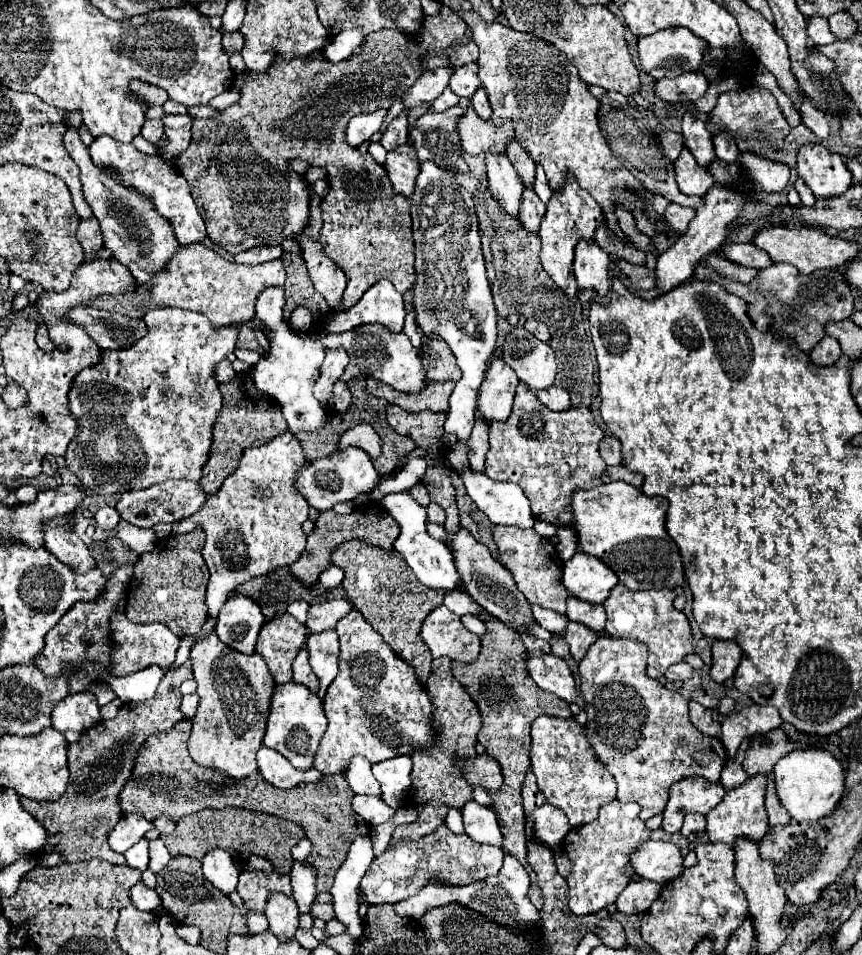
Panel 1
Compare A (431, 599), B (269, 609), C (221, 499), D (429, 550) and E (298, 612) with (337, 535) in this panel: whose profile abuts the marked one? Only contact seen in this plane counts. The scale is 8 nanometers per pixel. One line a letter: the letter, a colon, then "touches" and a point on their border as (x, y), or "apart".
A: touches (360, 541)
B: touches (297, 578)
C: touches (302, 552)
D: touches (394, 519)
E: apart

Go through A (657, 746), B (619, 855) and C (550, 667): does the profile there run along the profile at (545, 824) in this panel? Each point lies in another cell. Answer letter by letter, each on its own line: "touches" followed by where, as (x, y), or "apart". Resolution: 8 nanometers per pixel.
A: apart
B: touches (565, 835)
C: apart

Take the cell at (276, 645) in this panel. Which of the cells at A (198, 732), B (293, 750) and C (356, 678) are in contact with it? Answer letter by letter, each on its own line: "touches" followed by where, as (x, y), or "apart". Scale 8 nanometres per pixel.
A: touches (267, 666)
B: touches (284, 683)
C: apart

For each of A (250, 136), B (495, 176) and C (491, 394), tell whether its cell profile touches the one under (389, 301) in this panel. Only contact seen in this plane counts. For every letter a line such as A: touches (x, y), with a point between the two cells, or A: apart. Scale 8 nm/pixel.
A: touches (373, 285)
B: apart
C: apart

